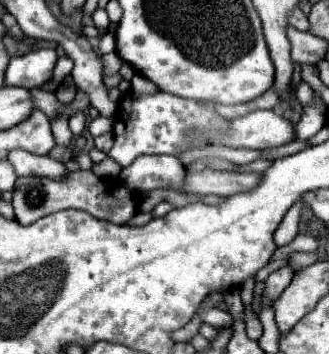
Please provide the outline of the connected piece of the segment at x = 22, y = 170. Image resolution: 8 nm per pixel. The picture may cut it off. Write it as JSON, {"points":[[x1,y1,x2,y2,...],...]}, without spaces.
{"points":[[14,149,8,153,8,163,14,167,18,177,32,175,32,177,48,177,48,179,60,179,62,173,66,173,66,167,52,159,50,155,34,155,26,149]]}

